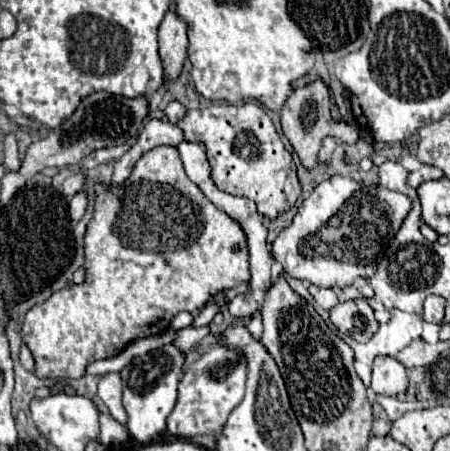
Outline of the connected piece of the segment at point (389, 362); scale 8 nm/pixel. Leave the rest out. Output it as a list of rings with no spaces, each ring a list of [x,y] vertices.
[[[391,356],[375,358],[373,376],[371,376],[371,388],[375,390],[375,394],[399,396],[407,390],[407,386],[409,386],[409,378],[403,364],[399,364]]]

